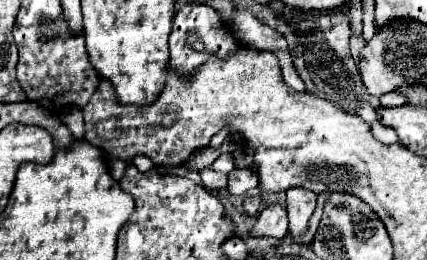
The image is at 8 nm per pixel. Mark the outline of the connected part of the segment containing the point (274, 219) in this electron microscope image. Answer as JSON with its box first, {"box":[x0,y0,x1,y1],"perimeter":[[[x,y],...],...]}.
{"box":[248,204,288,240],"perimeter":[[[272,204],[272,206],[262,210],[262,214],[258,216],[258,222],[252,226],[252,230],[248,234],[252,238],[256,238],[256,236],[274,236],[274,238],[282,240],[286,232],[288,232],[286,210],[280,204]]]}

